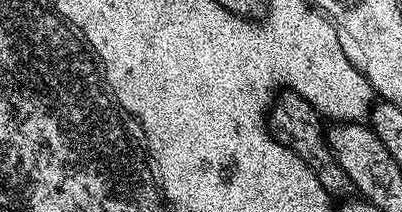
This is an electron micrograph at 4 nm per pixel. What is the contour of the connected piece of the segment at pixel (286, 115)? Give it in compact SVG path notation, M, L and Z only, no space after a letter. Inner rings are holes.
M284 89L276 95L267 114L267 123L273 139L287 146L297 157L303 158L305 164L315 171L320 184L330 192L330 195L337 196L347 191L350 193L353 188L350 179L334 159L323 128L321 132L320 119L322 120L322 117L318 109L311 107L301 95L289 89Z

